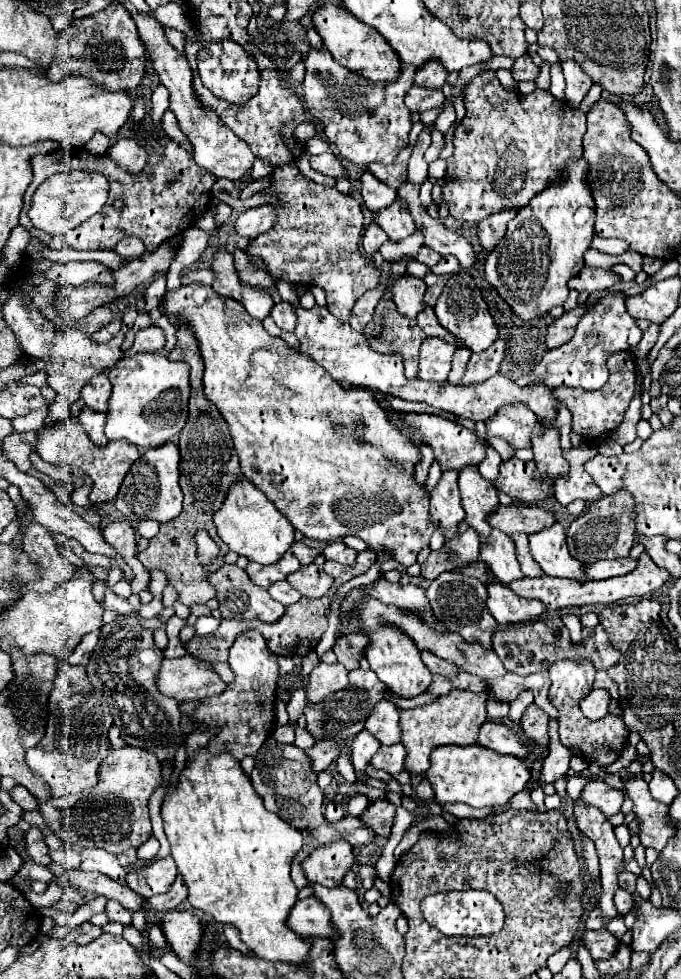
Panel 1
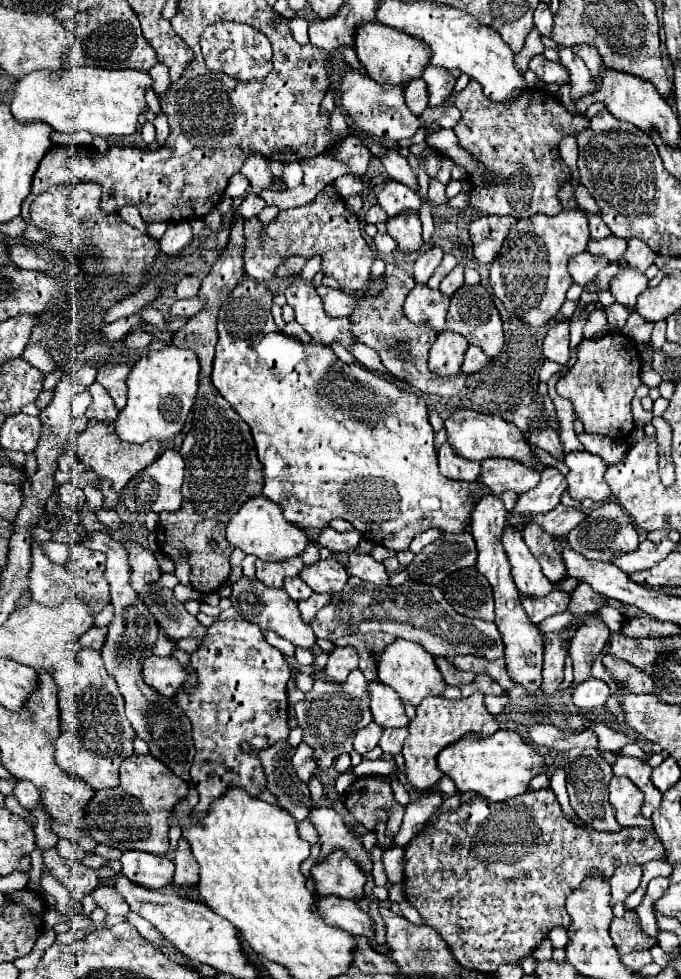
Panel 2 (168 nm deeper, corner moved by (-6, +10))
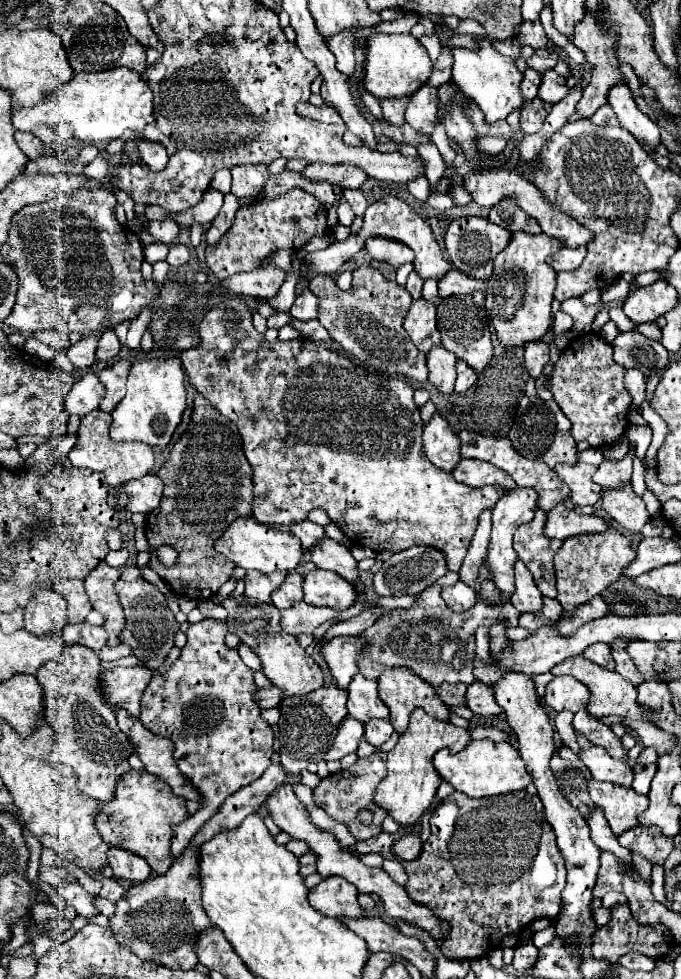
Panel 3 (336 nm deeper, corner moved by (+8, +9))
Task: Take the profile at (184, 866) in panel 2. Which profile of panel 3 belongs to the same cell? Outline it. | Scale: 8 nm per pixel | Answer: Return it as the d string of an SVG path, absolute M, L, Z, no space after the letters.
M220 619L192 623L186 631L188 643L180 651L180 657L166 675L154 675L142 699L140 721L148 729L150 725L156 725L154 731L158 735L176 743L176 765L200 793L200 809L194 815L188 815L186 821L172 825L170 849L174 861L188 847L192 835L218 813L230 795L262 777L274 751L272 727L262 719L262 709L254 701L258 691L252 677L254 673L242 663L238 651L224 645L226 633L228 625Z

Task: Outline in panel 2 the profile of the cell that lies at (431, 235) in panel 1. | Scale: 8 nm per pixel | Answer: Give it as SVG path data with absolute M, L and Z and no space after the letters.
M388 148L388 150L386 150L386 154L380 158L380 162L384 164L386 172L388 172L392 178L396 178L398 182L404 182L406 186L410 186L410 188L418 190L416 176L412 174L412 168L410 168L408 160L406 160L404 156L400 156L400 154L398 154L398 150Z

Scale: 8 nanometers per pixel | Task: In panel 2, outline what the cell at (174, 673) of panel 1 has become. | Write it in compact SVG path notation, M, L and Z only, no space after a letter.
M150 656L146 662L142 662L142 678L146 678L146 684L158 690L158 694L170 698L186 682L186 672L182 664L170 656Z

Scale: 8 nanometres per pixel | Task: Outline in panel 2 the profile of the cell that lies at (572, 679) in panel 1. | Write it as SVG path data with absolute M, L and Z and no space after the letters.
M592 616L588 622L584 622L576 630L574 638L570 640L570 648L568 648L572 664L574 664L574 684L572 686L592 676L590 674L592 662L596 654L600 654L600 650L604 648L608 634L610 634L608 626L598 616Z

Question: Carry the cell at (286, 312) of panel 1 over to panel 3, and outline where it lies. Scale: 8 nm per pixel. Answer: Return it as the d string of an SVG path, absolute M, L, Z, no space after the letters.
M278 311L278 313L274 313L274 315L268 317L268 327L272 327L272 329L280 329L280 327L288 325L290 321L292 321L292 315L290 315L288 311Z

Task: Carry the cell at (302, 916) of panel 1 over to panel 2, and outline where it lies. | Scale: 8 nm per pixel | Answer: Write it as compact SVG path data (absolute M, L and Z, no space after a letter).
M326 896L326 898L318 898L316 906L318 906L318 912L322 914L324 922L328 922L330 926L348 930L354 936L366 936L368 940L374 938L372 918L364 910L360 910L354 900Z

